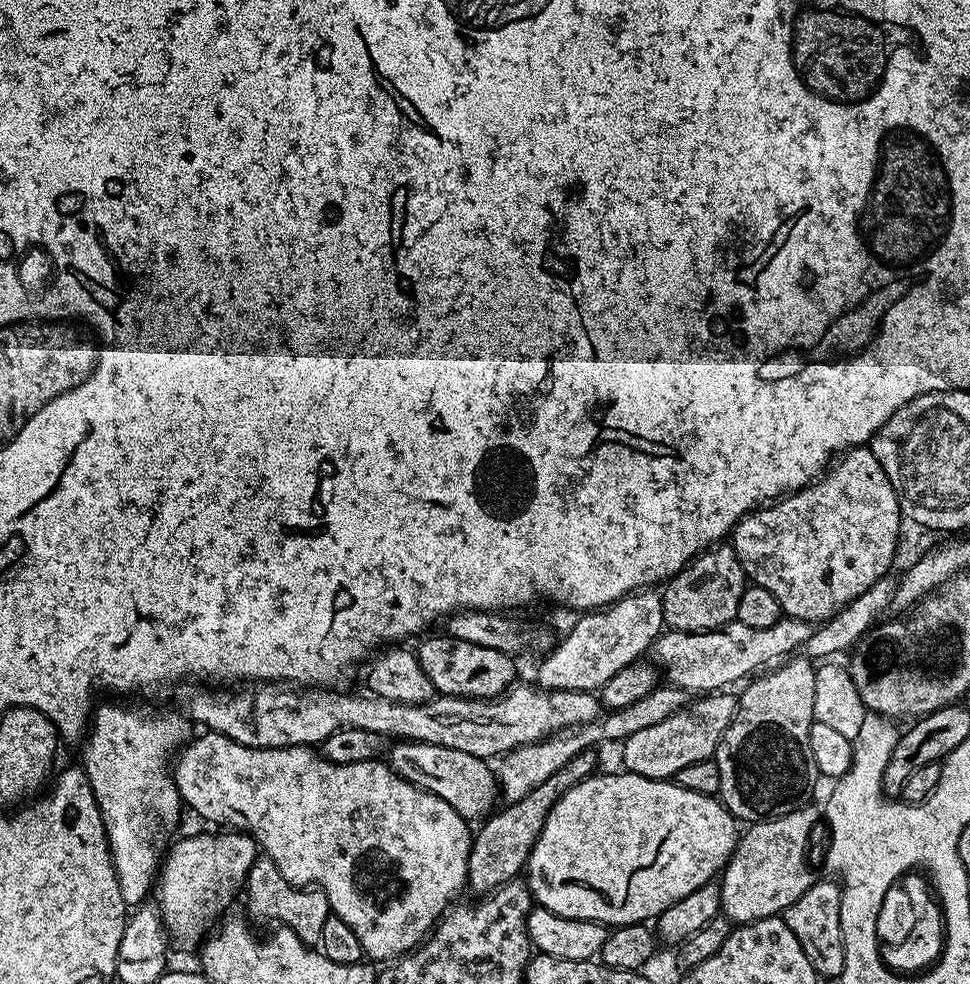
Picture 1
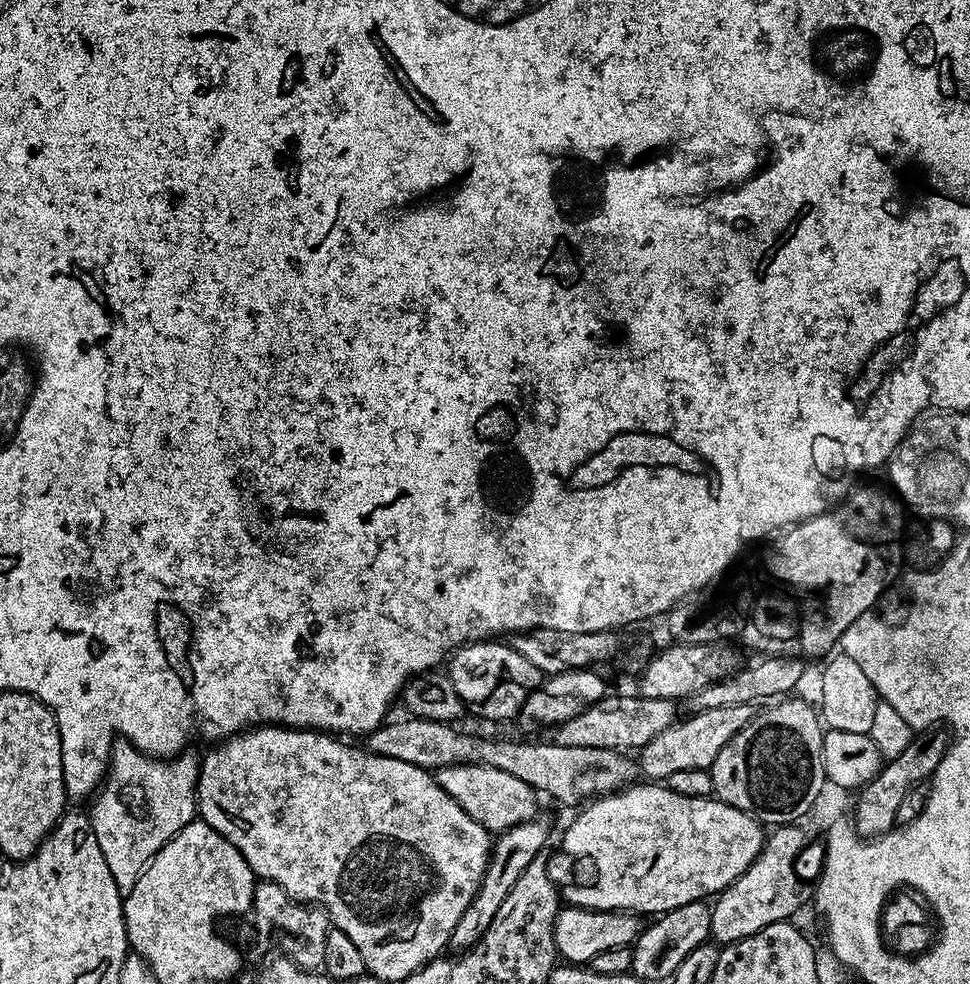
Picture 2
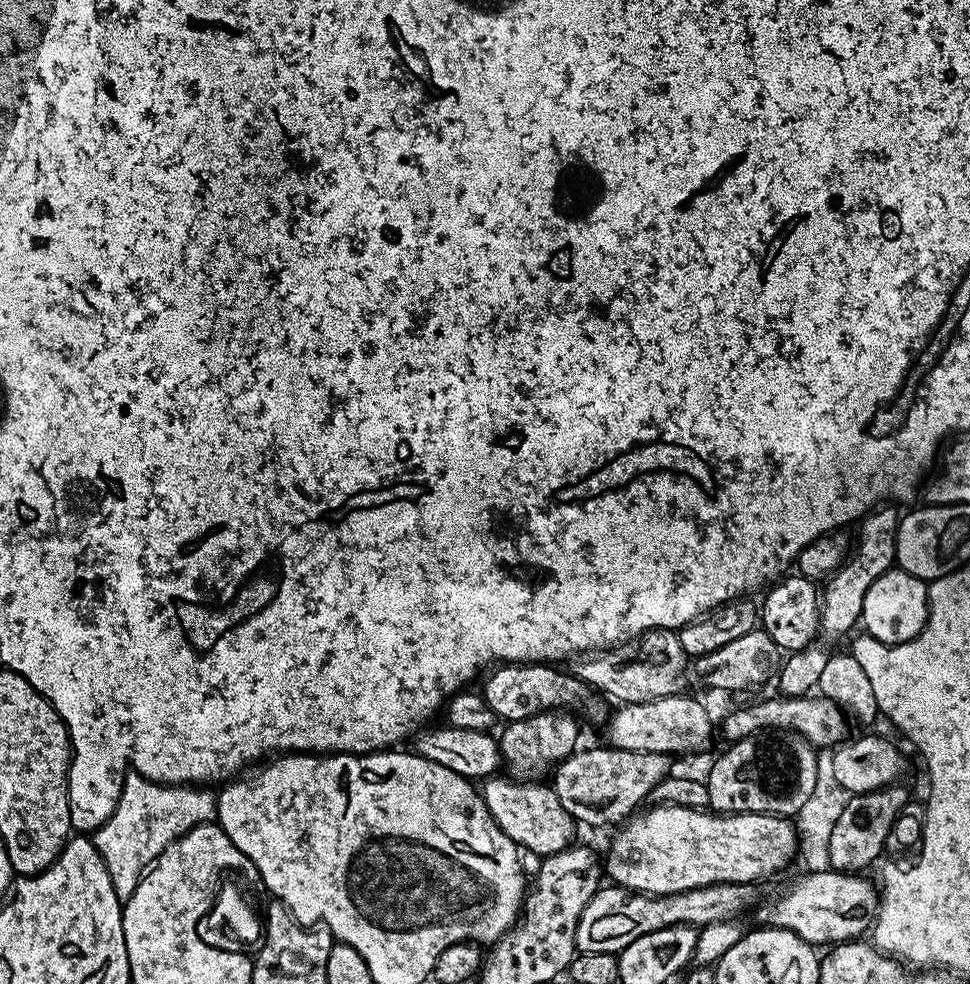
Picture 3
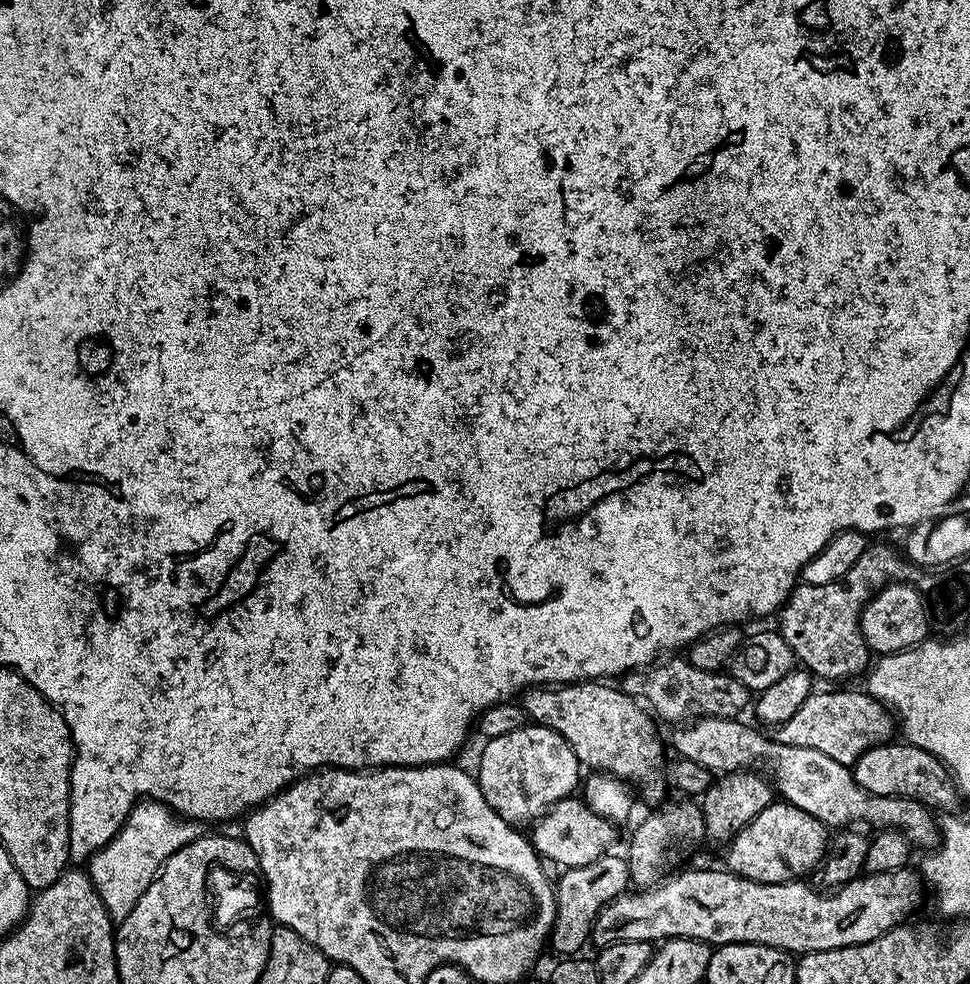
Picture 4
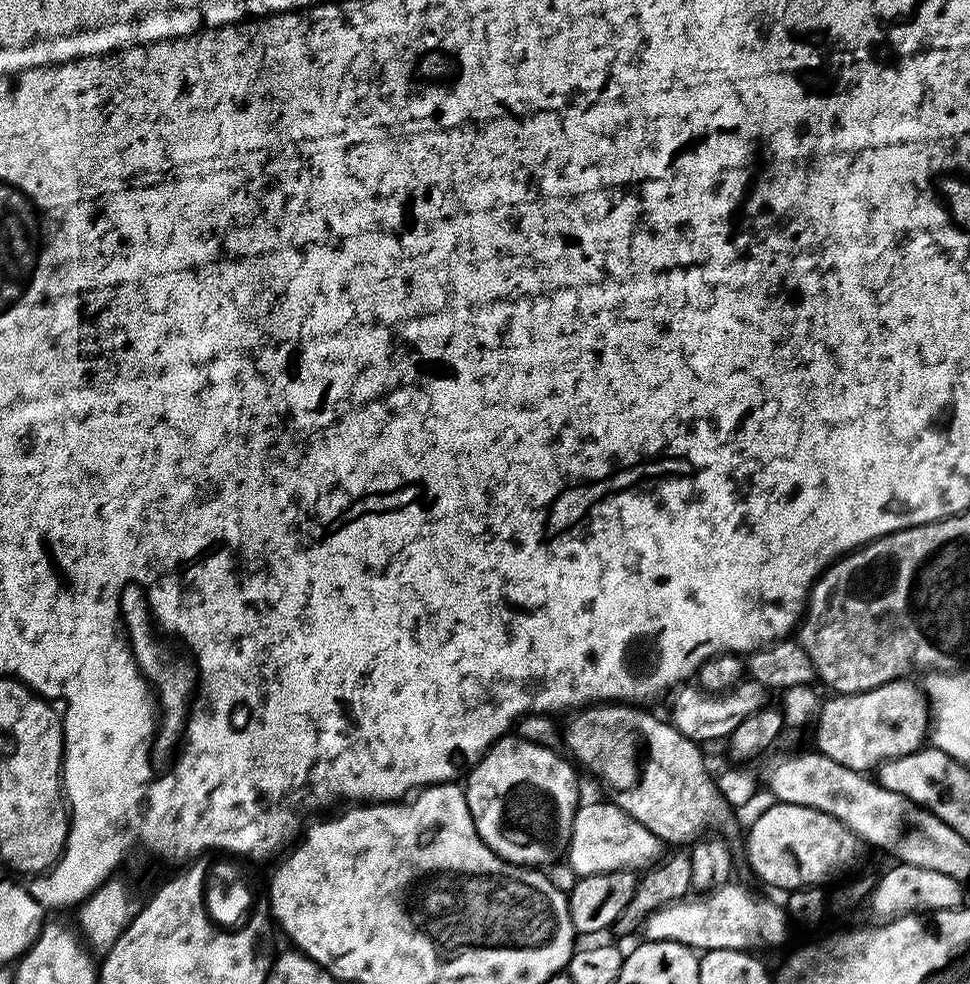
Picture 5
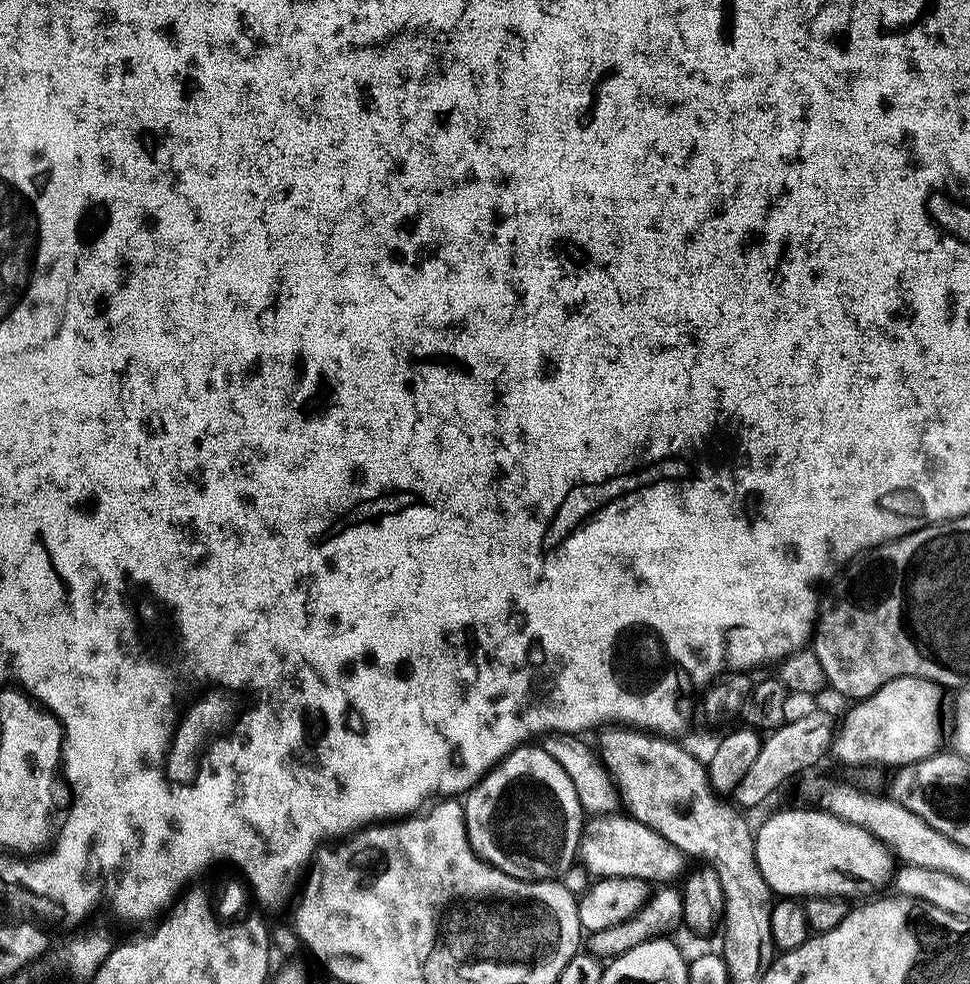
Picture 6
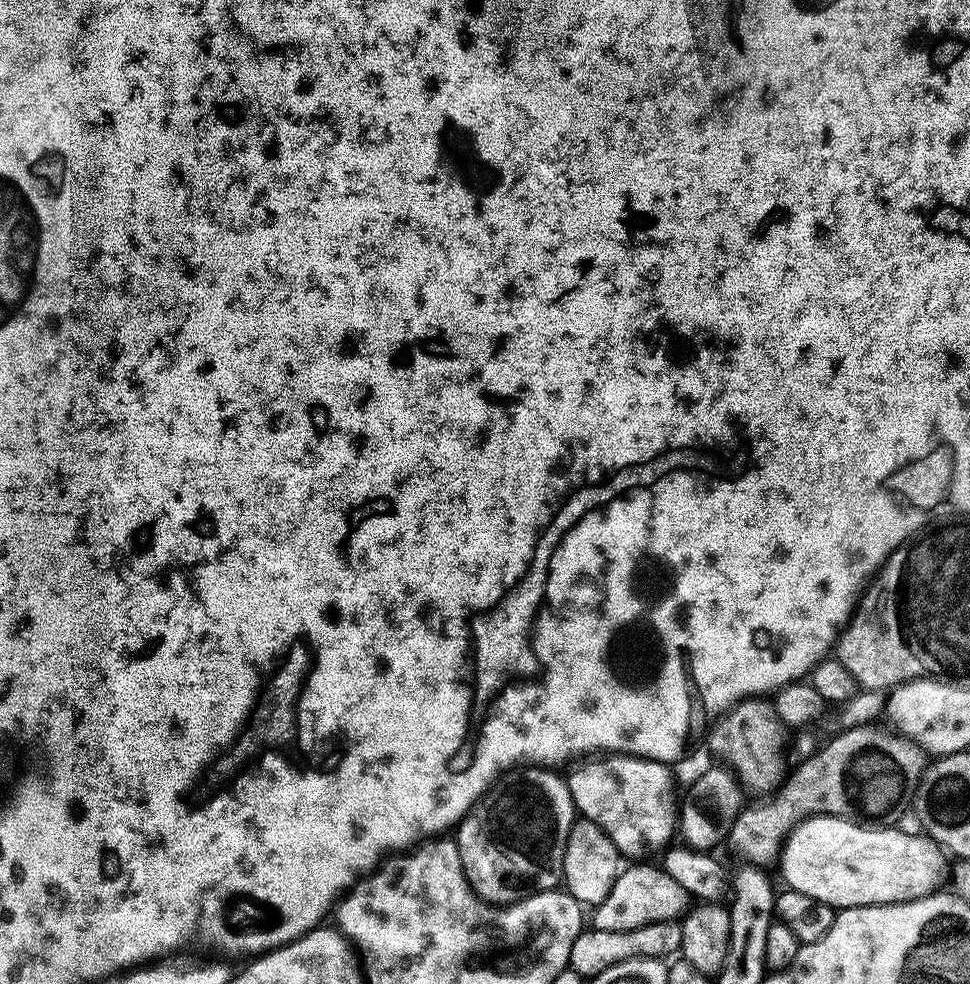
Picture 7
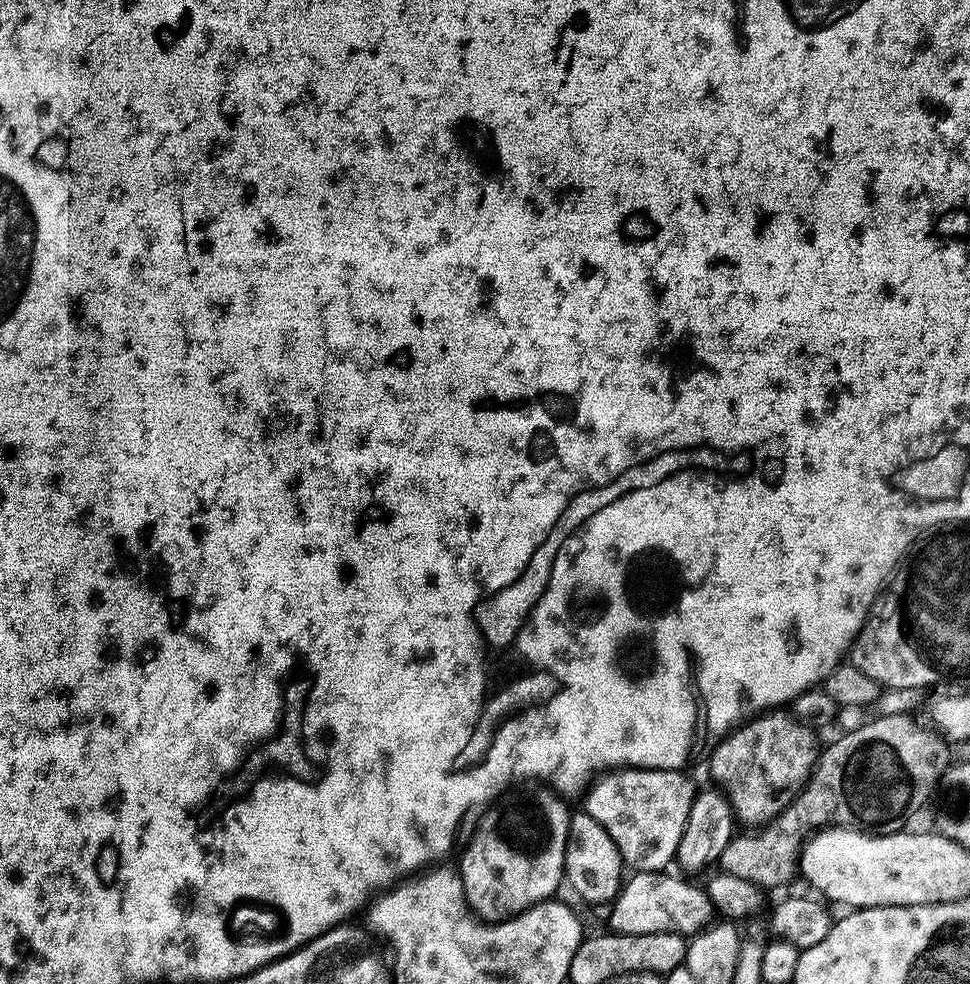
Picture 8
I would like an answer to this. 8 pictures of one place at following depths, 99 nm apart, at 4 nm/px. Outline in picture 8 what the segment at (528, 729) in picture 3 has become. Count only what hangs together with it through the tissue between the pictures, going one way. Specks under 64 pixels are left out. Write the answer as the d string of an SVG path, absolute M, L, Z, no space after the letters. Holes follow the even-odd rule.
M529 788L532 789L521 796L508 794L497 799L483 813L485 816L477 822L476 829L473 830L472 837L460 856L458 875L464 887L464 901L481 921L489 924L511 920L513 916L520 915L527 908L533 908L535 904L543 904L544 901L553 899L557 895L556 887L565 879L564 851L567 846L570 810L564 806L565 801L550 788Z

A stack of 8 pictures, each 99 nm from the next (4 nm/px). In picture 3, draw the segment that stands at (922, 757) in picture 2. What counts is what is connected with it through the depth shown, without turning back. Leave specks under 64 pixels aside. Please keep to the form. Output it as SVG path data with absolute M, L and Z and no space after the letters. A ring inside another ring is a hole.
M903 783L890 784L886 788L879 788L873 792L862 792L852 794L849 804L846 806L838 820L834 823L834 830L831 831L829 844L829 869L849 874L861 873L871 866L884 848L889 847L888 835L890 826L905 811L908 800L908 792L903 788Z

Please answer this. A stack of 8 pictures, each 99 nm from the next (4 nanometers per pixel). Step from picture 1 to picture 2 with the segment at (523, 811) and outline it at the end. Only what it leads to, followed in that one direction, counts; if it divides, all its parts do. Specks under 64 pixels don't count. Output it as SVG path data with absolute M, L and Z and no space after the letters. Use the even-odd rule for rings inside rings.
M538 812L532 819L519 823L518 826L510 827L495 837L488 866L484 871L479 889L451 934L449 947L453 951L467 951L481 940L482 935L489 929L492 921L496 920L499 907L506 900L507 894L513 889L518 878L521 877L523 870L526 870L526 866L536 856L541 855L541 852L544 850L543 847L550 836L551 828L552 822L549 816L543 814L543 812Z

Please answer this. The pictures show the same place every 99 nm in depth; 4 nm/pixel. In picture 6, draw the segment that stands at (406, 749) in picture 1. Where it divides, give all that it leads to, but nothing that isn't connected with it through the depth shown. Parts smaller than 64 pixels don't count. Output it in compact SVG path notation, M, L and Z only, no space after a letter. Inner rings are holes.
M605 814L589 819L580 838L579 859L593 877L625 876L649 882L672 882L684 868L686 857L662 834L648 828L631 815Z

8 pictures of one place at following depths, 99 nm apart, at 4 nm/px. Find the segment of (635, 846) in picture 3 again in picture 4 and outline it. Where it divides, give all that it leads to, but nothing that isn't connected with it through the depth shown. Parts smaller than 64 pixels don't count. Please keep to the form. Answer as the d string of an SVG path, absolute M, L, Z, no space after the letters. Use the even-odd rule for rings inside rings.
M774 802L766 810L762 810L748 825L727 845L727 871L735 872L754 882L763 884L785 884L791 880L807 877L816 865L824 858L824 849L828 847L829 829L810 814L798 810L787 802Z

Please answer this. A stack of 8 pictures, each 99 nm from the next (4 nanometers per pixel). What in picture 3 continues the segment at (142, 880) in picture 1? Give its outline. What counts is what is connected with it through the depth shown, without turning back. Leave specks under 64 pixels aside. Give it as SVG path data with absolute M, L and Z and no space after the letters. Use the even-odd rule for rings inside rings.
M133 772L124 777L122 794L114 814L92 836L121 902L133 896L141 877L166 846L194 826L216 820L216 796L211 792L211 789L202 786L158 784Z

